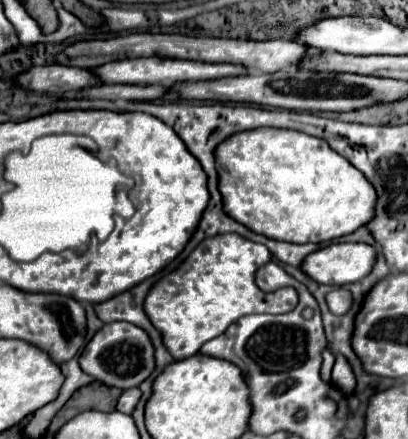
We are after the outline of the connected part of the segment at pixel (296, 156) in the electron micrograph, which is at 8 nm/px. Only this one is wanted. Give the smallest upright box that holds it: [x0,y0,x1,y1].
[215,127,375,243]

